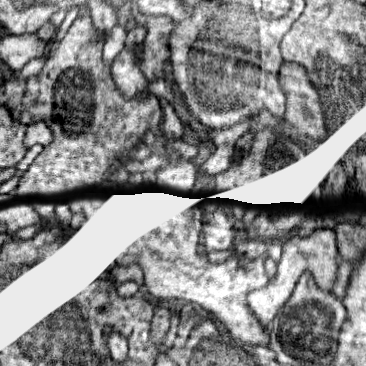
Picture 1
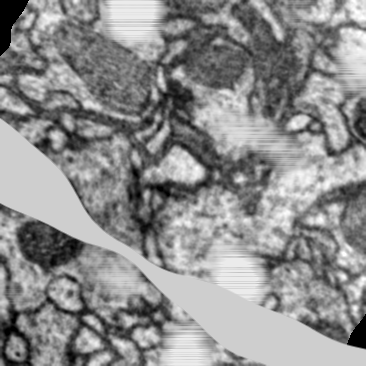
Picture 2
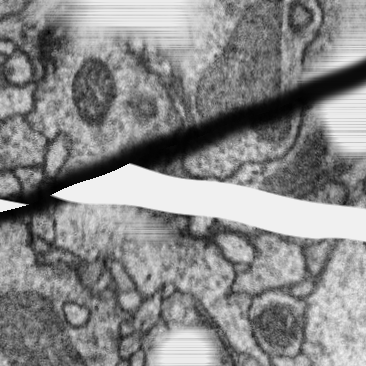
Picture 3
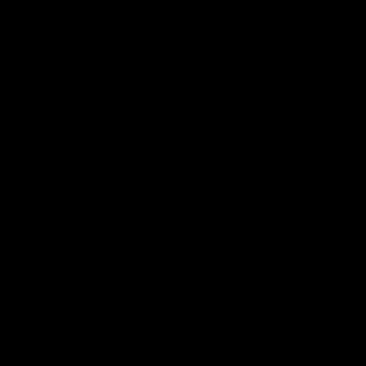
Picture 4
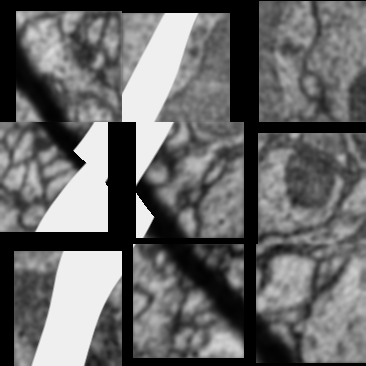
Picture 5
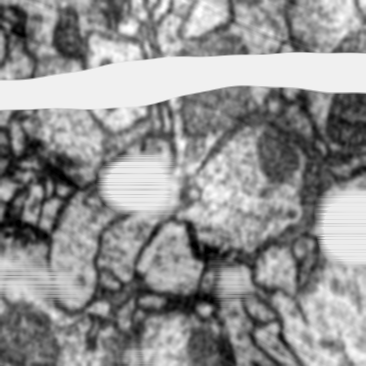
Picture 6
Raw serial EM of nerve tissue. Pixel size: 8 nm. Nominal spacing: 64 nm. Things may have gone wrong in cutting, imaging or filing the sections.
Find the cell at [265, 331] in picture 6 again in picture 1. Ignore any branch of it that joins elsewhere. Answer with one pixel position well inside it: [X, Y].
[306, 334]

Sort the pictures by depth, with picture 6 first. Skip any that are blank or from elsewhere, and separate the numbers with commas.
6, 5, 3, 2, 1

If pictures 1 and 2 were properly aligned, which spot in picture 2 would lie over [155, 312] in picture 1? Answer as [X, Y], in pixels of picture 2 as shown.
[297, 258]

